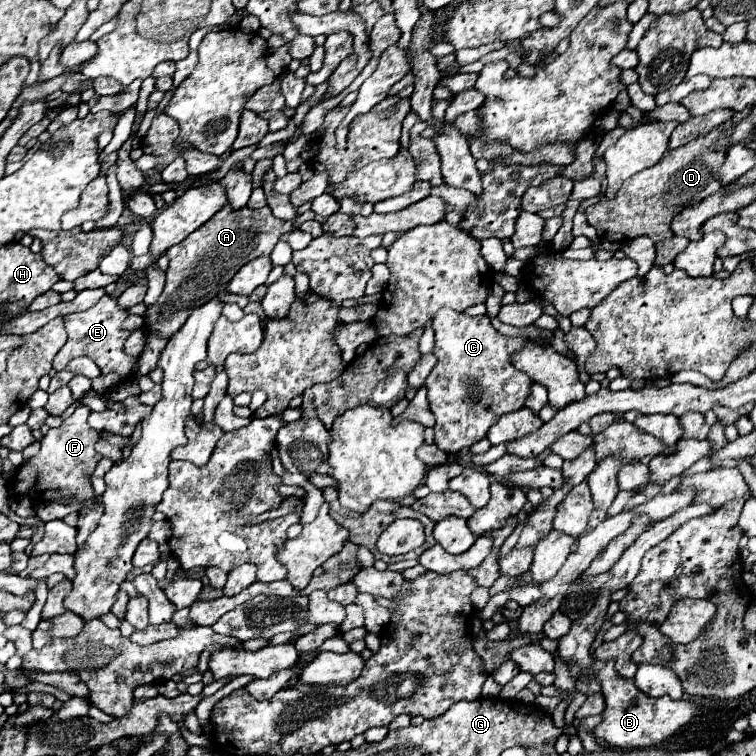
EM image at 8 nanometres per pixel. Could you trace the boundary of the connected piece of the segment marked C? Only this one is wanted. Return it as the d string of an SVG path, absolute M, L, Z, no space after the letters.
M441 309L433 317L433 331L435 331L433 355L437 357L437 365L433 367L433 371L425 379L425 387L429 391L427 397L429 397L431 411L437 419L437 423L433 427L435 429L435 443L445 453L457 453L463 447L471 447L473 443L485 439L489 427L493 423L497 423L497 419L501 415L519 411L525 405L525 399L529 397L529 391L531 391L531 379L523 371L515 369L515 365L511 363L511 357L521 347L525 347L525 343L529 339L523 335L507 337L507 335L499 333L491 325L487 315L471 317L467 313L457 313L453 309Z

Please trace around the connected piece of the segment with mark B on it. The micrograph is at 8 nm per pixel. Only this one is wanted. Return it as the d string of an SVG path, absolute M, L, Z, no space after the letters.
M613 661L605 663L605 667L597 673L597 681L603 687L607 705L603 711L603 721L595 727L593 733L611 747L627 751L627 749L643 749L659 745L665 739L673 737L681 727L691 723L691 719L697 715L697 703L693 699L673 701L671 697L659 697L659 699L647 697L635 687L633 679L619 677Z

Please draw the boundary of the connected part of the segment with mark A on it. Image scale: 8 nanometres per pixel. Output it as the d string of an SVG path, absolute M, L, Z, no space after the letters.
M225 205L205 225L201 225L201 229L195 229L191 235L187 235L187 239L167 249L167 283L159 301L151 307L145 307L145 303L137 303L127 311L147 315L145 325L149 325L155 333L163 337L171 337L187 321L193 307L203 305L205 301L209 301L209 297L215 297L221 285L225 285L247 261L259 255L271 255L279 237L291 231L291 227L293 219L277 219L273 217L269 207L259 211L253 211L249 207L233 211L231 205Z

